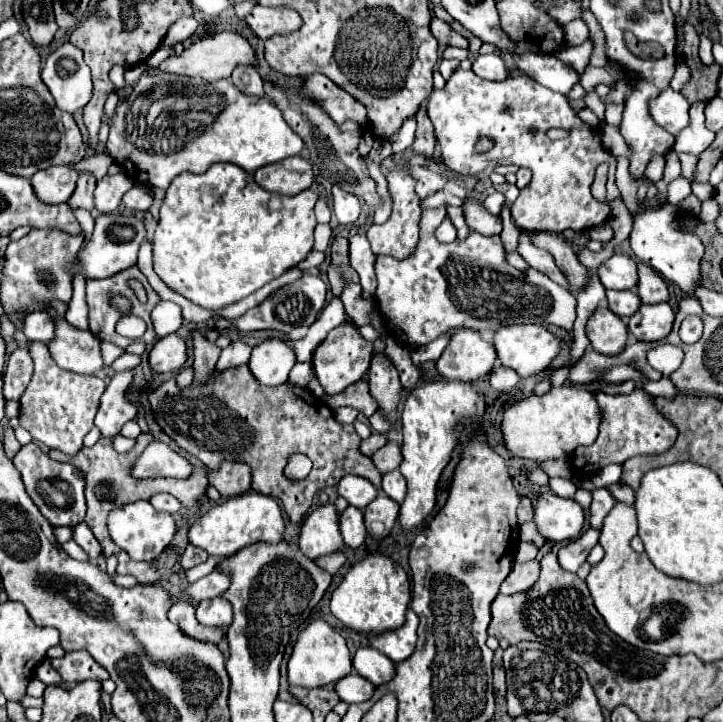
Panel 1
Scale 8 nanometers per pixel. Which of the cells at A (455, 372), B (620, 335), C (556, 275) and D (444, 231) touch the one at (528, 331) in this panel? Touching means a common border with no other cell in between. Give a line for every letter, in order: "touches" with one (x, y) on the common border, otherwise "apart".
A: touches (496, 352)
B: apart
C: apart
D: apart

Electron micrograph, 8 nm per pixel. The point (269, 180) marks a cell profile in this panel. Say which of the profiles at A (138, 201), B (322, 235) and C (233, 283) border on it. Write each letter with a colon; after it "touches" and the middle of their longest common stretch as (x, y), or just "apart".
A: apart
B: apart
C: touches (275, 191)

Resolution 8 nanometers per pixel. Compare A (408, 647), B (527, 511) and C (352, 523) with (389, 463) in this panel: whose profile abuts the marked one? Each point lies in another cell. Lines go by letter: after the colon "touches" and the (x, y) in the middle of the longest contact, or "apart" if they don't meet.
A: apart
B: apart
C: apart

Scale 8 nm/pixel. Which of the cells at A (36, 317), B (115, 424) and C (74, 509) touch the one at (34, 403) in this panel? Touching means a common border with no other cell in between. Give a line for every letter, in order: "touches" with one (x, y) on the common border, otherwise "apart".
A: touches (39, 341)
B: touches (98, 405)
C: touches (39, 444)

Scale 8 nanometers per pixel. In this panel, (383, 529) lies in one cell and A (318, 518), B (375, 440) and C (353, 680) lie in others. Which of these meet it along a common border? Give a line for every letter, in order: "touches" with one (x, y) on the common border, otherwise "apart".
A: apart
B: apart
C: apart

